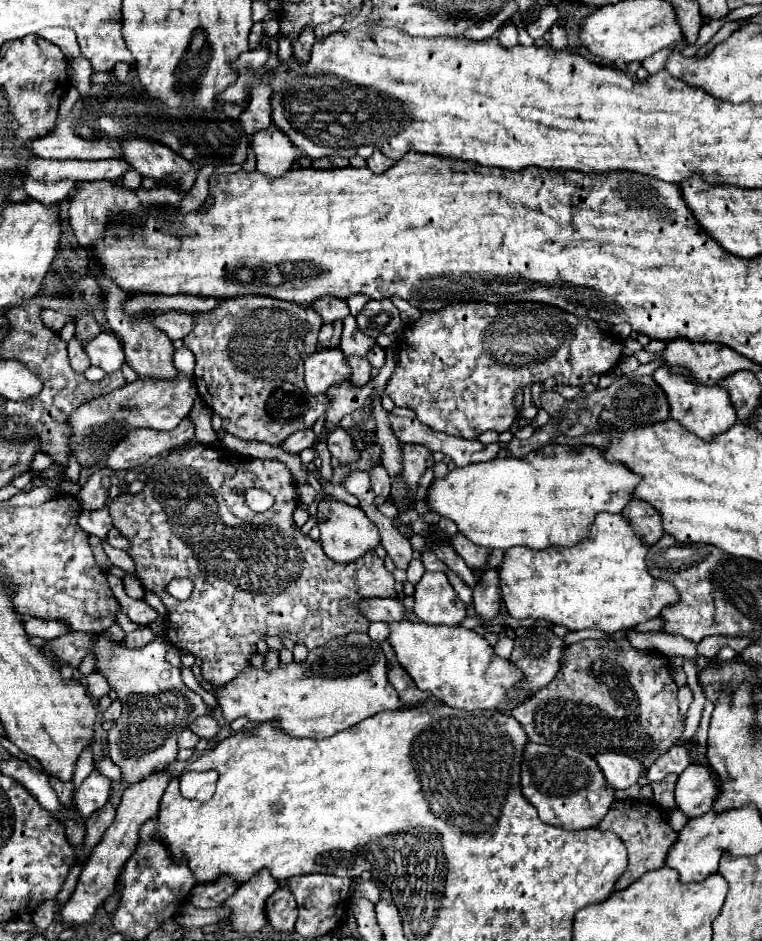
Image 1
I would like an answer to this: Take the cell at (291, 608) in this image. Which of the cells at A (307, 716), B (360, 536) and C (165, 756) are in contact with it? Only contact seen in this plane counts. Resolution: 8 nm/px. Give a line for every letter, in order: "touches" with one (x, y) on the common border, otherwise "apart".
A: touches (338, 636)
B: touches (341, 562)
C: touches (167, 640)

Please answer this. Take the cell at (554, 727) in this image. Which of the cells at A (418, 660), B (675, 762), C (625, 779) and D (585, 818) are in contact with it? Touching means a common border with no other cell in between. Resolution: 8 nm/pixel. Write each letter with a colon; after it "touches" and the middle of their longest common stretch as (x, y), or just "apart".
A: touches (525, 701)
B: touches (660, 755)
C: touches (624, 754)
D: touches (562, 748)

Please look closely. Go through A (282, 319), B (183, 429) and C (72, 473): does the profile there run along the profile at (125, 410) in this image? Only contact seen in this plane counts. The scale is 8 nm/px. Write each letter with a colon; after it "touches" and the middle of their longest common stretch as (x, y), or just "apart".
A: touches (196, 387)
B: touches (143, 427)
C: touches (76, 459)

